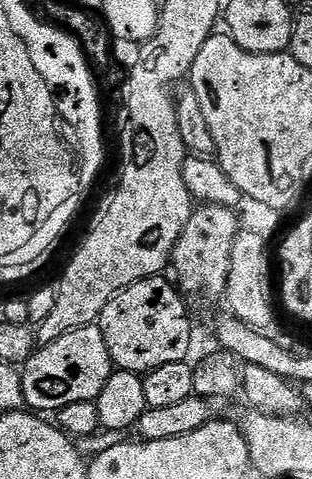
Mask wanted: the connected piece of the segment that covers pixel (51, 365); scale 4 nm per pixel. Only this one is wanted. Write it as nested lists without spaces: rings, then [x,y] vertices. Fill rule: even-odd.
[[[91,324],[70,330],[70,334],[62,334],[62,338],[54,342],[39,345],[35,354],[22,365],[20,381],[25,405],[40,414],[55,414],[62,406],[70,406],[74,402],[95,401],[113,371],[110,350],[106,350],[106,338],[102,338],[100,327]]]

